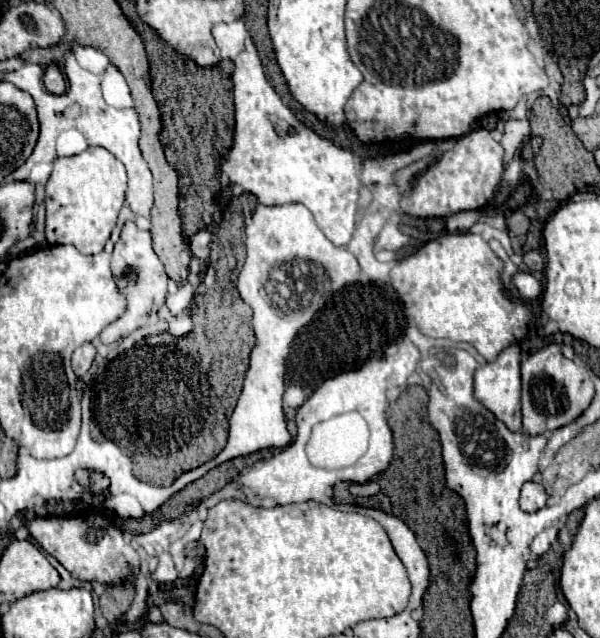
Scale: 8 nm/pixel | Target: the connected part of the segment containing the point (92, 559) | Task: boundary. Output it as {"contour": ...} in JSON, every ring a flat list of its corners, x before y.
{"contour":[[87,515,87,517,35,517,27,523,33,539,53,555,69,573,79,581,99,581,99,583,117,583,139,571,139,555,125,541,123,531,105,515]]}

